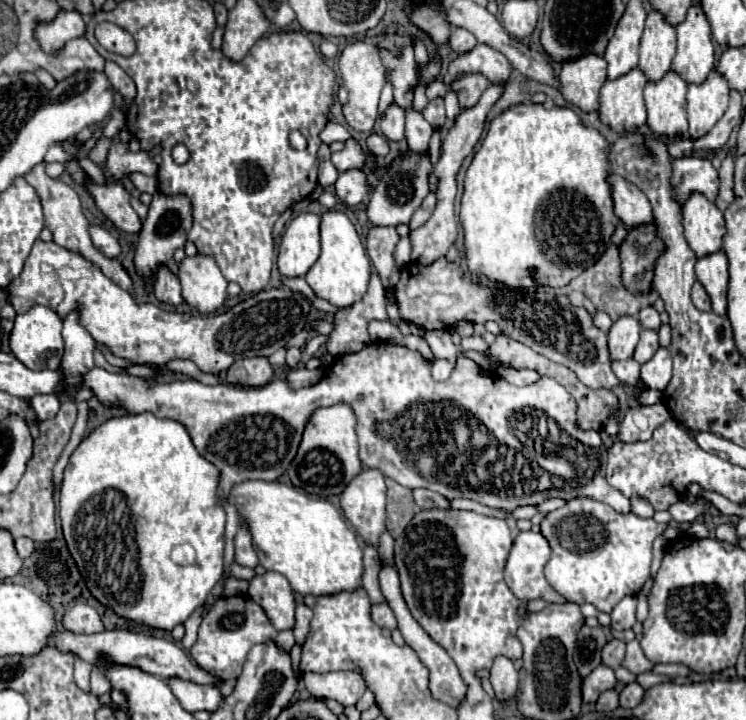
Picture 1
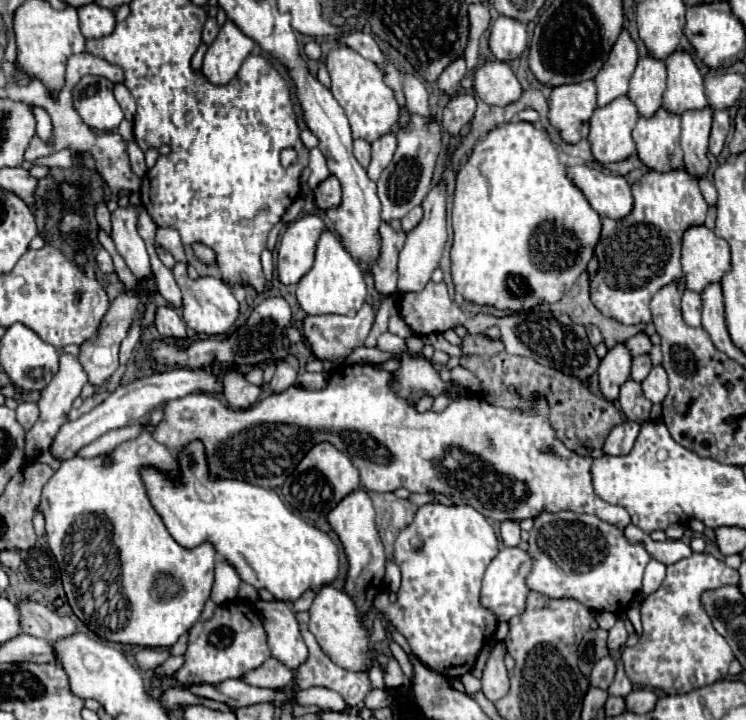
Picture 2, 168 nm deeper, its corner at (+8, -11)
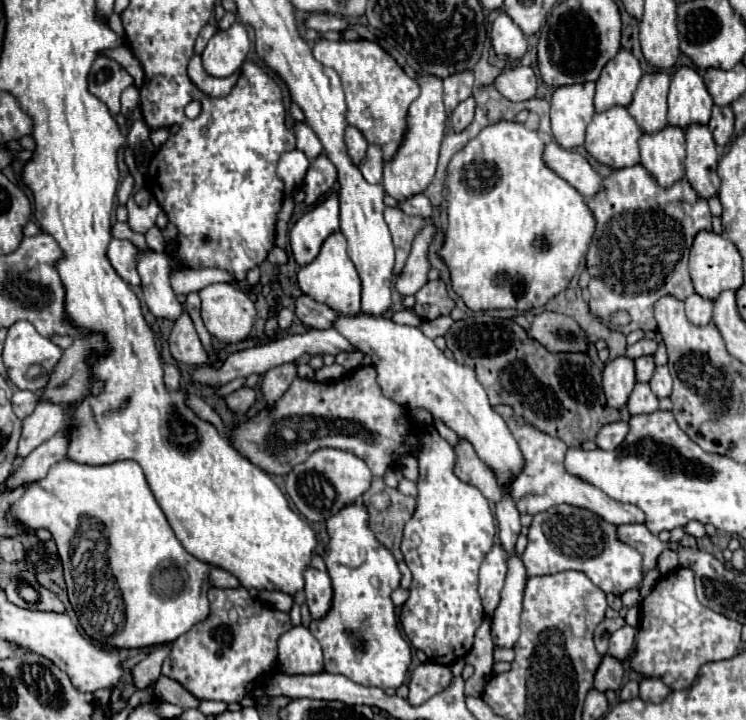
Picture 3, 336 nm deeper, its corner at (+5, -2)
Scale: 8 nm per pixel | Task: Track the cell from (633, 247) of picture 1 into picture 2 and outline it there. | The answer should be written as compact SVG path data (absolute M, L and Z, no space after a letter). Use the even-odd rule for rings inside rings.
M684 170L668 174L648 172L632 184L634 208L622 220L602 218L602 234L594 248L598 258L598 274L590 284L594 306L622 324L648 324L648 304L652 296L666 284L682 278L680 248L682 236L690 226L704 224L708 204L704 202L698 182Z

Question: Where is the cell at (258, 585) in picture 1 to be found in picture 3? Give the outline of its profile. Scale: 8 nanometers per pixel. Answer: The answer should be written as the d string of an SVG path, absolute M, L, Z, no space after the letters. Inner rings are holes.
M299 625L283 633L277 641L279 645L279 667L289 675L317 673L323 671L323 653L317 639L307 627Z

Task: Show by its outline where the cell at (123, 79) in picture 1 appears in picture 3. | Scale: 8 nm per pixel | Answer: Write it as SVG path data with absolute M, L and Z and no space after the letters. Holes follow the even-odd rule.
M131 85L121 95L121 115L129 117L137 109L137 105L139 105L139 91L135 85Z

